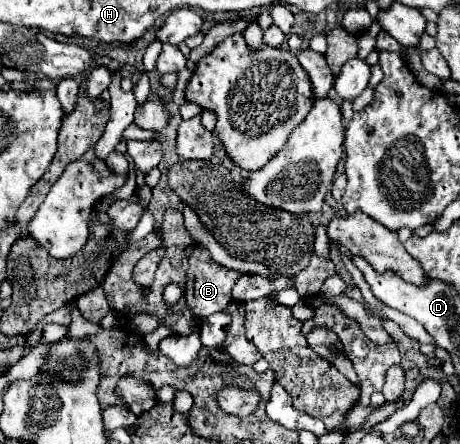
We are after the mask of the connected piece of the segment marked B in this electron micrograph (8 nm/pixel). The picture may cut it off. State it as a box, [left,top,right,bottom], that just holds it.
[185,246,241,320]

